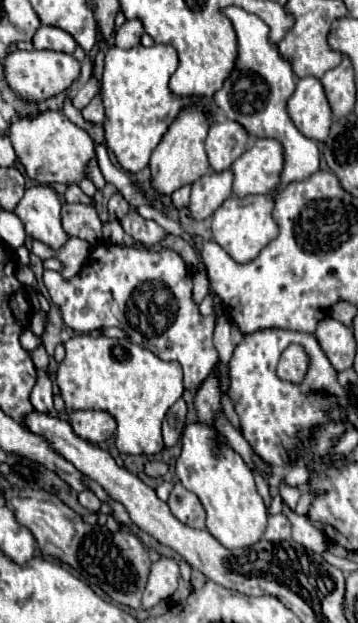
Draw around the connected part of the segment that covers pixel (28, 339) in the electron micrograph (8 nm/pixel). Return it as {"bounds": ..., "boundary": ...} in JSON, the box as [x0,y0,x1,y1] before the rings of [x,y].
{"bounds":[20,329,42,351],"boundary":[[[26,329],[26,331],[22,333],[22,337],[20,337],[20,343],[22,343],[22,347],[24,347],[26,351],[34,351],[34,349],[38,349],[38,347],[42,345],[42,339],[40,339],[38,335],[34,335],[30,329]]]}

